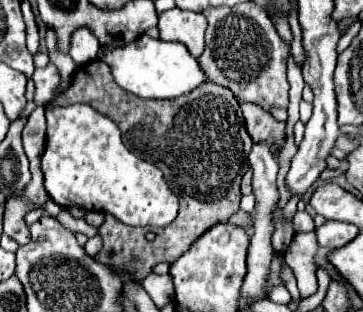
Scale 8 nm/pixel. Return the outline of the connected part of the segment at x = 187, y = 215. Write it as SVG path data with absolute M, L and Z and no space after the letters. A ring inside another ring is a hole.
M96 59L90 65L78 67L72 77L72 85L62 95L58 95L56 101L46 105L46 109L66 107L66 105L74 105L74 103L88 103L102 115L108 115L118 127L124 127L124 143L138 143L138 147L142 147L142 159L154 163L164 173L168 185L172 189L176 189L176 195L180 197L178 217L168 227L146 227L146 229L144 227L126 227L111 214L104 213L105 218L99 228L99 235L105 248L102 248L96 255L96 259L110 265L124 281L128 281L128 279L142 281L152 271L152 267L160 261L174 263L182 253L186 253L186 249L190 249L190 245L198 237L202 237L202 233L206 233L206 229L214 227L216 223L224 223L234 213L238 213L238 205L240 205L240 197L242 197L240 195L240 179L246 173L246 169L250 167L246 157L250 155L252 139L246 133L240 103L236 101L236 97L232 95L230 89L206 81L198 89L190 91L186 97L176 97L170 101L142 101L140 97L134 97L134 95L122 91L114 83L110 67ZM150 231L156 235L154 241L146 239L146 233L150 233Z

